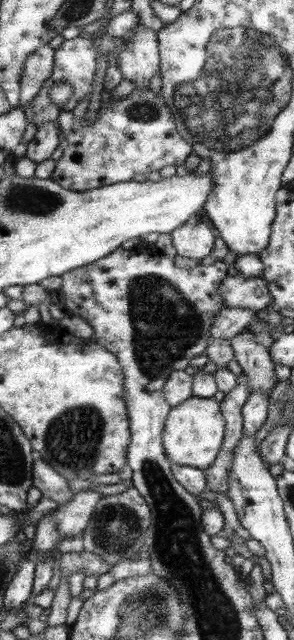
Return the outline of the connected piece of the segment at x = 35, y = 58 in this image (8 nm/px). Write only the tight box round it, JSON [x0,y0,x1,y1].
[20,44,56,105]

